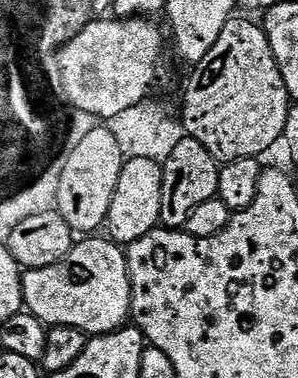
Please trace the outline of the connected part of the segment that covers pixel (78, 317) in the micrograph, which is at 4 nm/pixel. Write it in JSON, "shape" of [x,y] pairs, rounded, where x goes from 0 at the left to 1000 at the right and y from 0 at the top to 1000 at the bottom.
{"shape":[[[302,624],[248,646],[225,680],[178,704],[94,714],[74,725],[70,762],[81,775],[81,815],[131,839],[158,865],[258,868],[289,889],[356,886],[416,862],[443,825],[430,677],[403,646],[359,627]]]}

